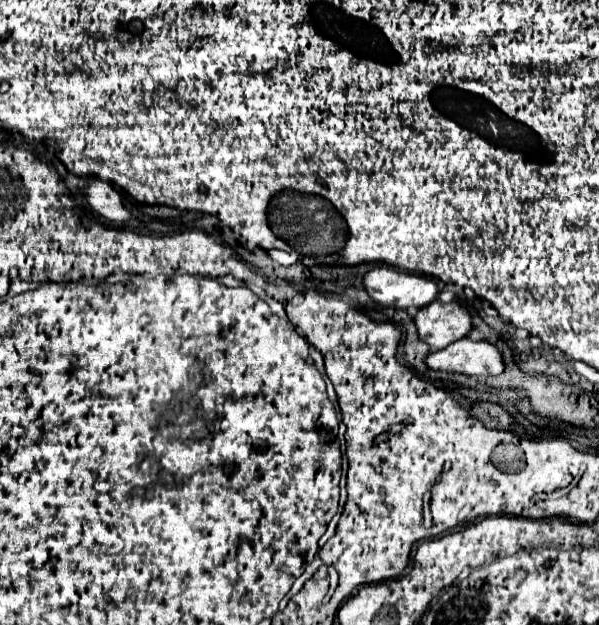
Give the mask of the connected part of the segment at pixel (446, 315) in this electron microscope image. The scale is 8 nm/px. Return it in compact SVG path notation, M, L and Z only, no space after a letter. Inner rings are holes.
M432 302L420 308L414 316L414 324L422 342L432 350L440 350L470 332L470 314L456 302L440 304Z

